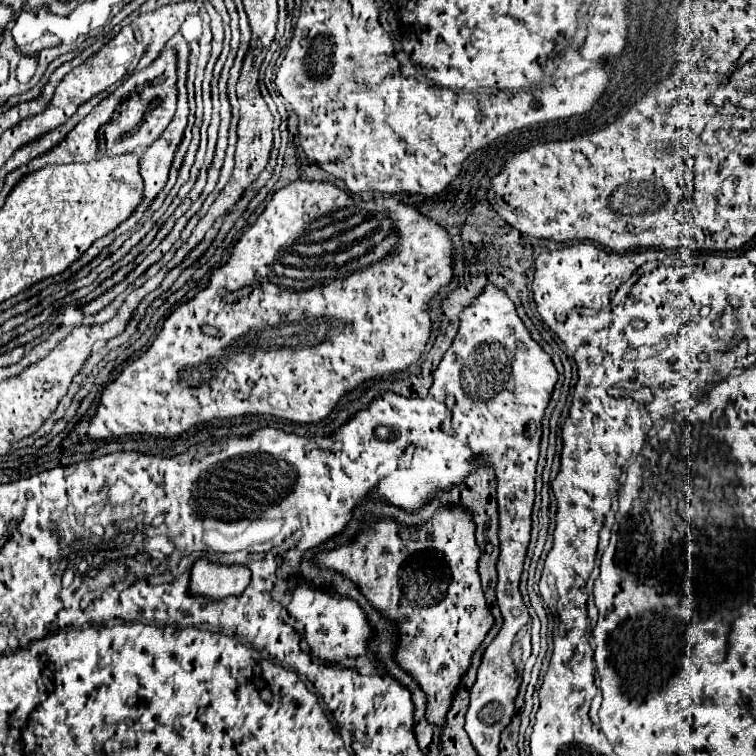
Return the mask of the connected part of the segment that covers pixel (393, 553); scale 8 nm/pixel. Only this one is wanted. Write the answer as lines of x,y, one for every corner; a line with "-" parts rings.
442,507
432,523
426,523
422,529
398,527
394,521
376,521
372,525
366,525
364,533
360,533
354,543
338,547
334,551
322,551
314,559
320,567
330,567
344,573
360,587
360,591
376,609
380,609
386,617
400,621
402,647
398,647
396,661
418,681
422,691
428,695
430,723
442,723
450,707
454,687
458,687
462,671
466,671
466,667
470,665
470,655
476,651
494,623
494,619
490,619
490,611
480,587
478,557
480,551
474,541
474,523
470,519
470,513
466,513
464,509

